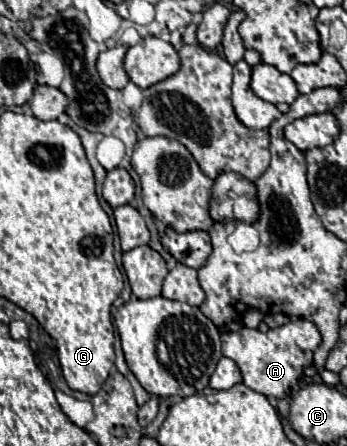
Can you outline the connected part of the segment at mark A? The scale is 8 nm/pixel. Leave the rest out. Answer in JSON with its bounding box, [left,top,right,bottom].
[222,320,320,398]

